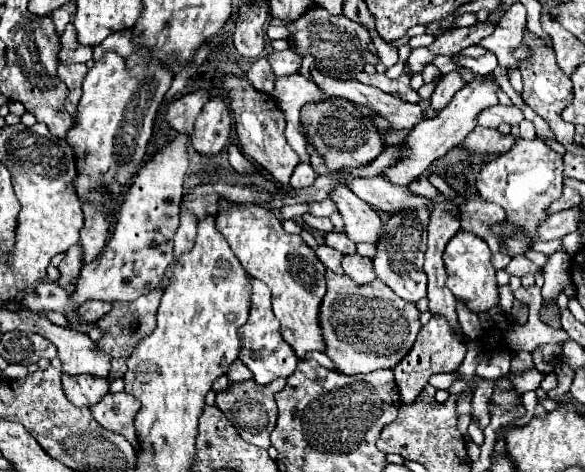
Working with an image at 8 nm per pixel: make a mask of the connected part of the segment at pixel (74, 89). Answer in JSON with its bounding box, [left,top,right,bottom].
[57,63,87,113]

